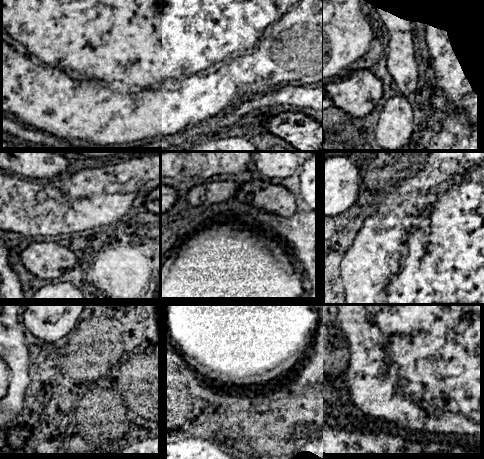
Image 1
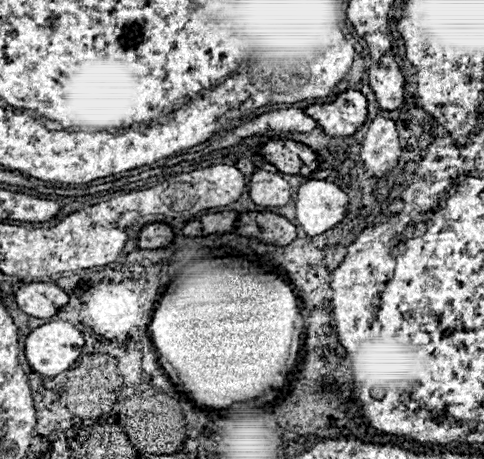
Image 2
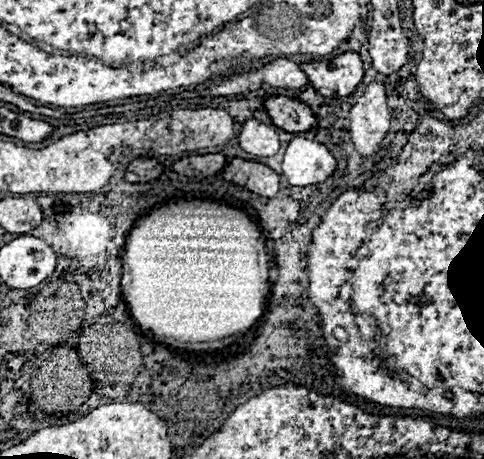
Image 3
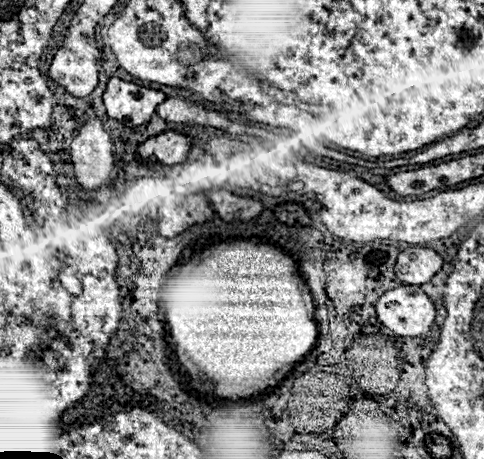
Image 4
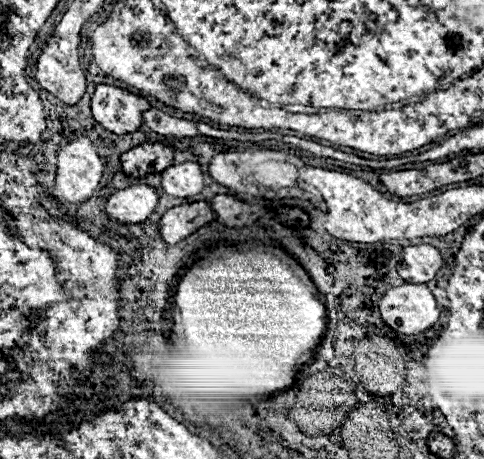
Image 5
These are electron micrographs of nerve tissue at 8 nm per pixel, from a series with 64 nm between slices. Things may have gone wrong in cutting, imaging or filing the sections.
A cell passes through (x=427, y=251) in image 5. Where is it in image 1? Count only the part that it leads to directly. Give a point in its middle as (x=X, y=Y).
(x=47, y=261)

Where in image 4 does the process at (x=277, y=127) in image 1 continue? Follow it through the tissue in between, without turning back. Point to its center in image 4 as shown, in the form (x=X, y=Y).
(x=169, y=149)

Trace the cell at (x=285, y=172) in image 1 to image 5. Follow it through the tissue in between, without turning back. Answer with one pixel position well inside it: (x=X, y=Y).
(x=183, y=181)

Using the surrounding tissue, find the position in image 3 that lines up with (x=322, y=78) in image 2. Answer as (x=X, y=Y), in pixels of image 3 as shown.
(x=322, y=32)

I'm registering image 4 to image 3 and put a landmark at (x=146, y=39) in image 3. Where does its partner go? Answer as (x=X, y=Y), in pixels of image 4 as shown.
(x=322, y=78)

